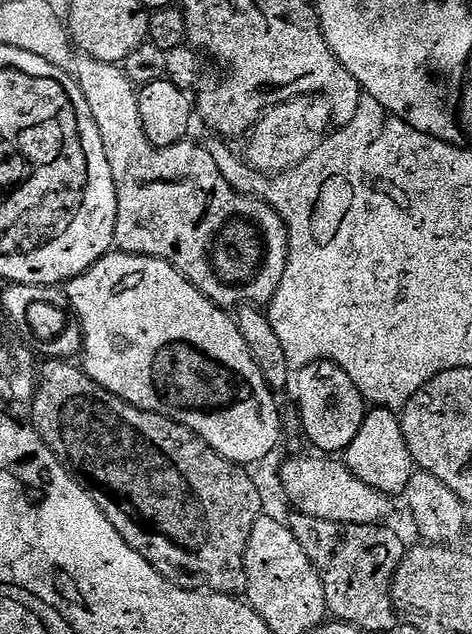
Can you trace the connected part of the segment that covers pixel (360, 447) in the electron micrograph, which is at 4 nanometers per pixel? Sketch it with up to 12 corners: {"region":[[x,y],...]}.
{"region":[[373,407],[342,460],[366,486],[403,493],[412,455],[391,408]]}

